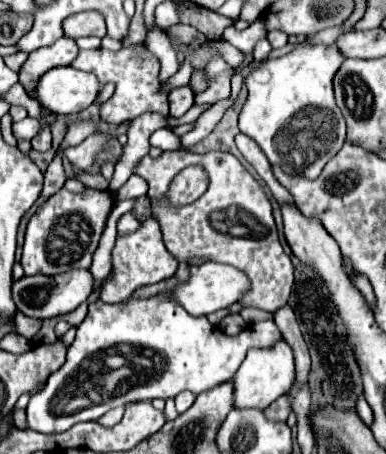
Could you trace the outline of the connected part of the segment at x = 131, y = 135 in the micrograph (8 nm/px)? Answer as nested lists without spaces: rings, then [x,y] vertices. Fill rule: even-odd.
[[[153,112],[141,114],[129,122],[127,144],[123,147],[122,157],[115,166],[113,180],[109,184],[111,191],[118,190],[133,175],[138,162],[149,154],[149,136],[163,126],[165,116],[157,116]]]

